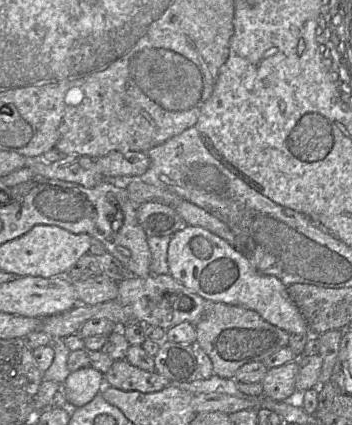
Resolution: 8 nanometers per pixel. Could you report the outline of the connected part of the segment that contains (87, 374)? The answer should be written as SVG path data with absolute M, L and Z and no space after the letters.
M93 367L71 372L66 378L62 393L70 409L89 403L105 386L105 375Z

